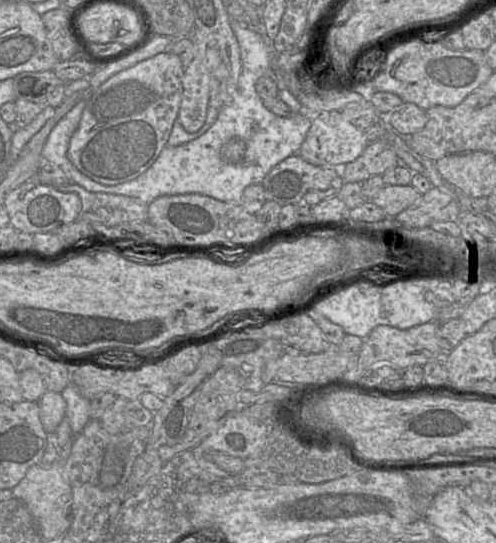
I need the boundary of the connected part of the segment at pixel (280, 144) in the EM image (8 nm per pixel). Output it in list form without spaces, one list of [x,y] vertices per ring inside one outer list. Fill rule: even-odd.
[[[231,18],[230,24],[240,48],[241,73],[231,103],[219,110],[217,120],[203,135],[180,146],[165,146],[155,162],[137,178],[113,186],[103,185],[79,172],[67,156],[70,139],[79,126],[86,105],[86,101],[80,101],[49,134],[43,147],[43,161],[60,167],[67,177],[87,191],[138,198],[146,204],[160,196],[190,193],[210,196],[222,202],[240,203],[248,186],[262,184],[272,168],[299,153],[313,115],[296,113],[287,118],[277,116],[265,107],[255,86],[261,76],[271,71],[271,44],[257,31],[242,27]],[[233,138],[245,142],[245,154],[238,162],[227,162],[222,158],[222,147]]]

